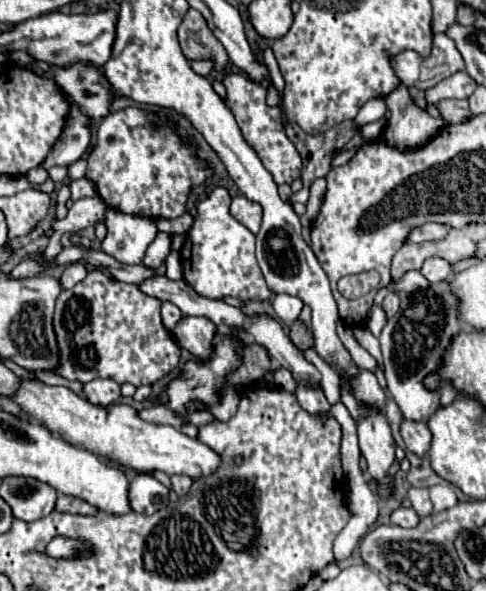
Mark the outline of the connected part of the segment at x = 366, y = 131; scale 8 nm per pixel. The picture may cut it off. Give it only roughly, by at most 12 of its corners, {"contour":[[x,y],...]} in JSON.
{"contour":[[385,118],[365,124],[361,128],[363,138],[377,140],[385,126]]}

